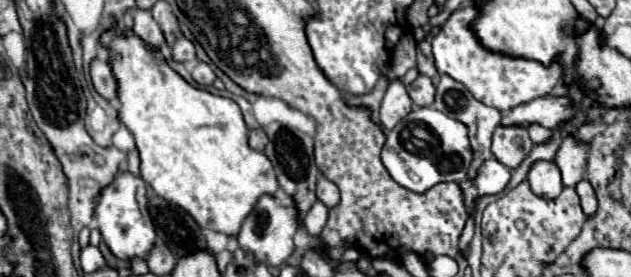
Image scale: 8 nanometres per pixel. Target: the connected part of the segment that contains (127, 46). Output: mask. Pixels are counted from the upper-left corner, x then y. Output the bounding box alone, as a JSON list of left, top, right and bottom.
[102,27,280,237]

